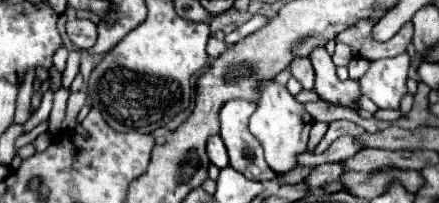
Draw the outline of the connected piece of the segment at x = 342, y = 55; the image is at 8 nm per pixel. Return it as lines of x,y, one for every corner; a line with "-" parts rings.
336,42
336,52
334,52
334,64
336,66
348,66
348,62
352,60
354,56
352,56
352,50
348,48
348,44
344,44
344,42

